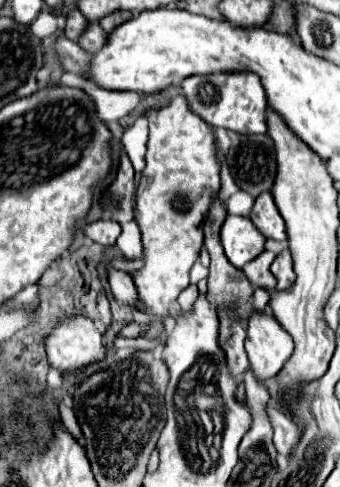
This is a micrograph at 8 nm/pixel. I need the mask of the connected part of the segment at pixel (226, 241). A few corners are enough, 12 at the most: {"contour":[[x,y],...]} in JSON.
{"contour":[[244,216],[220,230],[226,258],[242,268],[264,250],[264,236]]}

